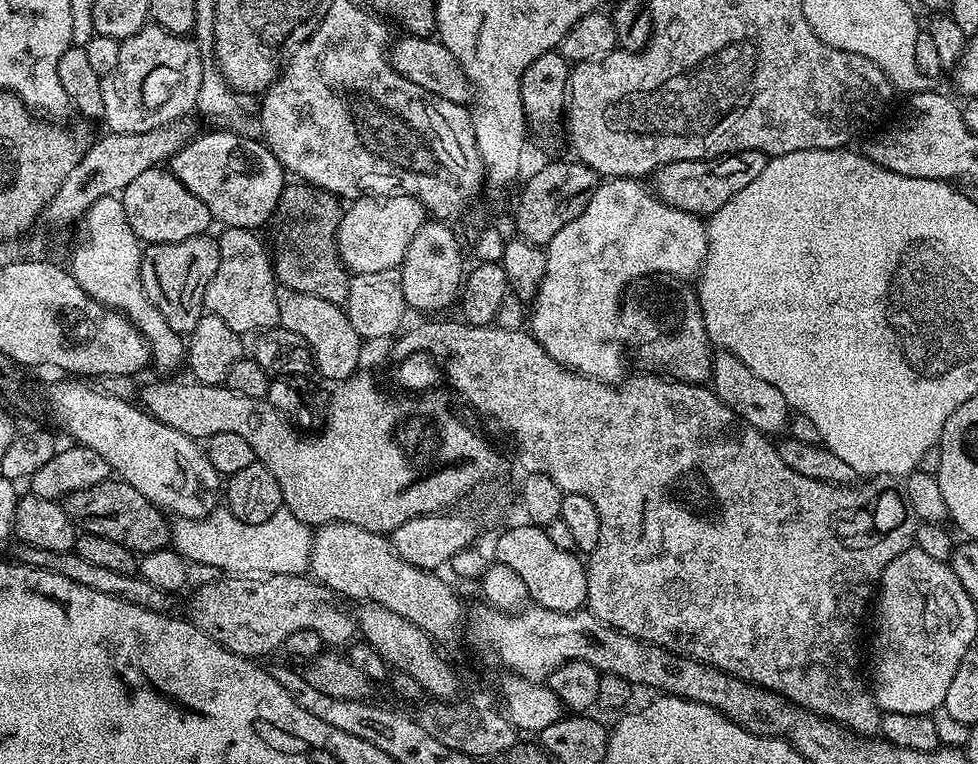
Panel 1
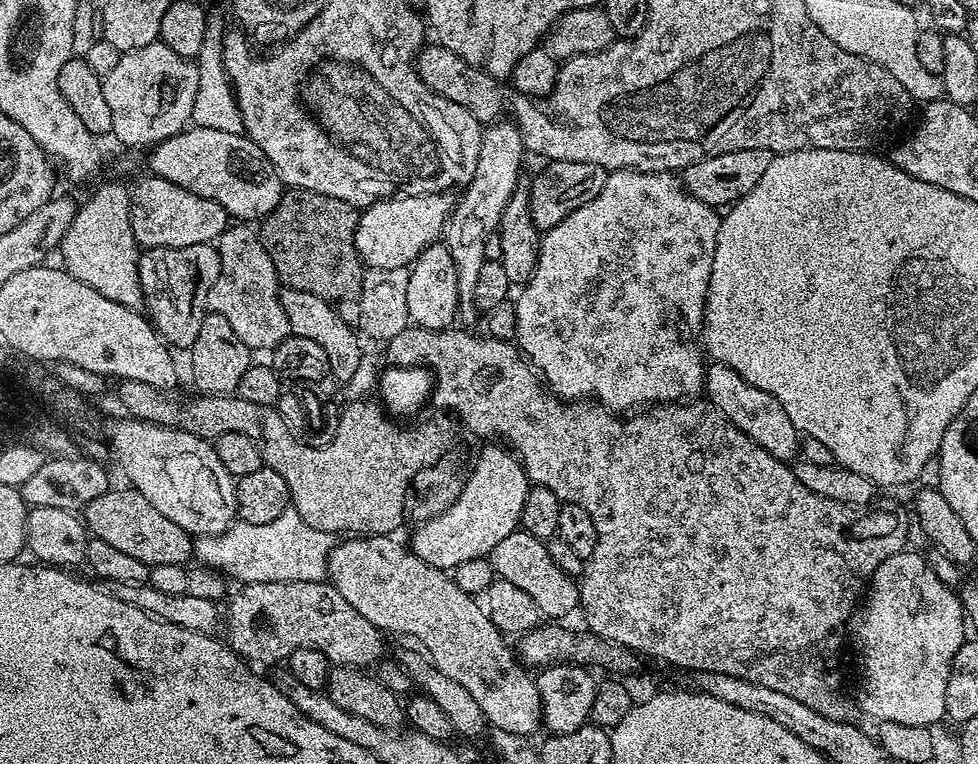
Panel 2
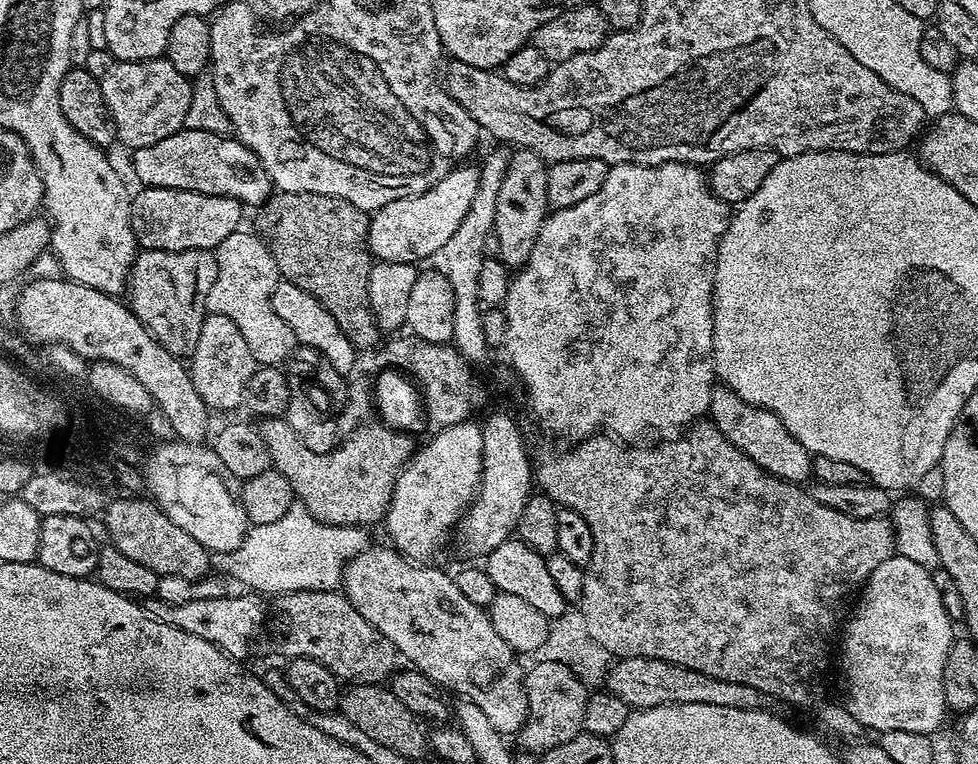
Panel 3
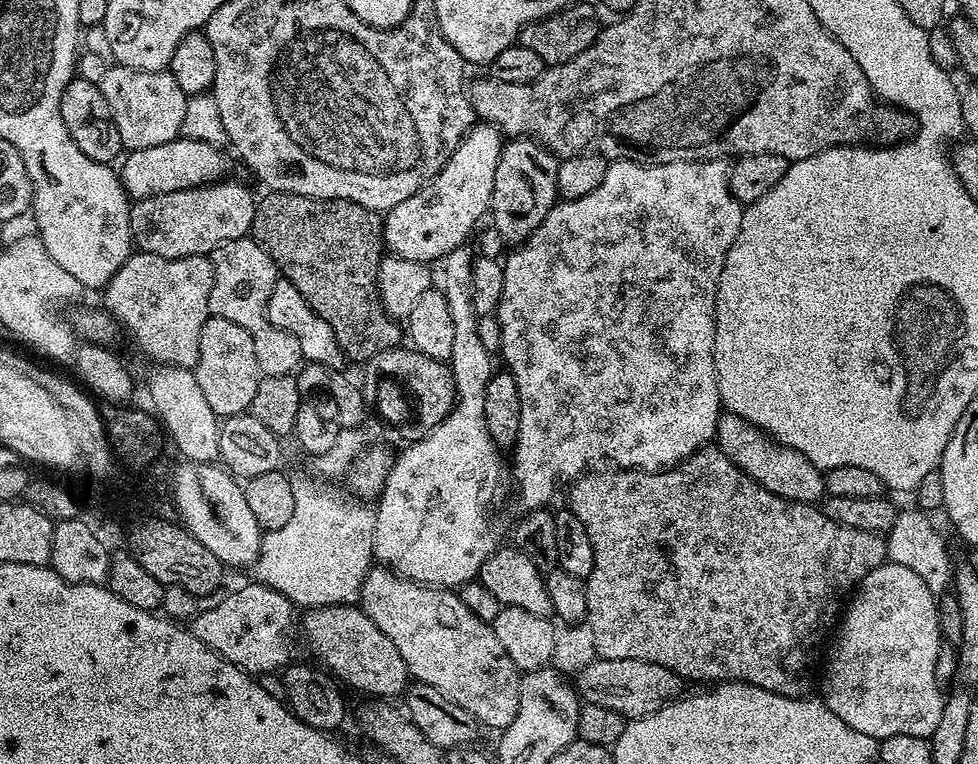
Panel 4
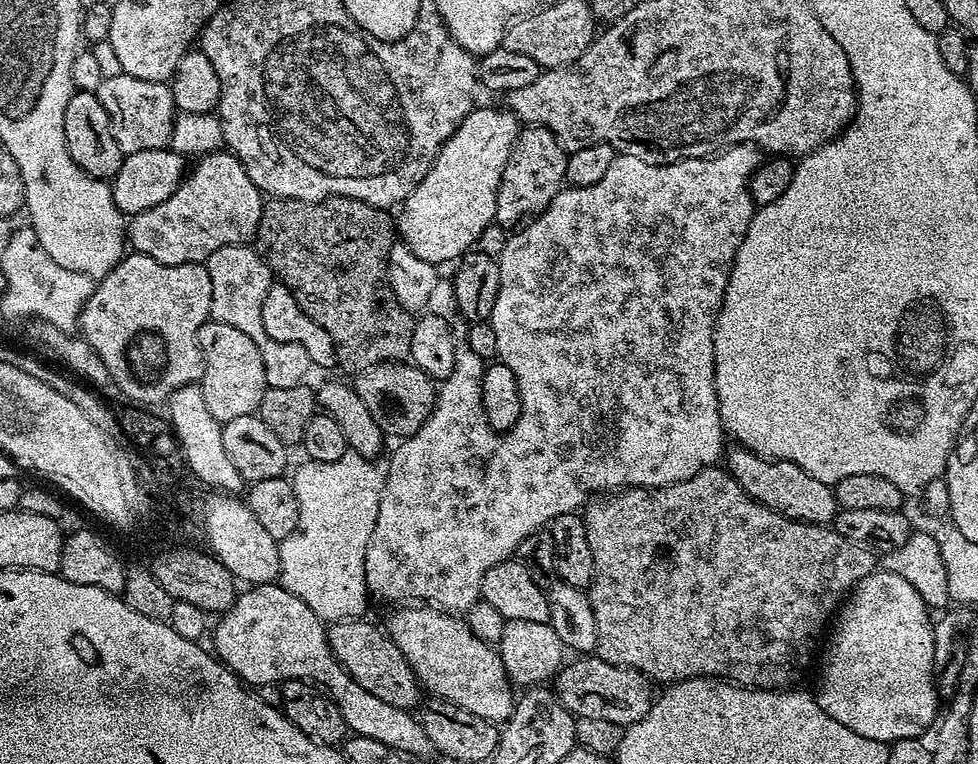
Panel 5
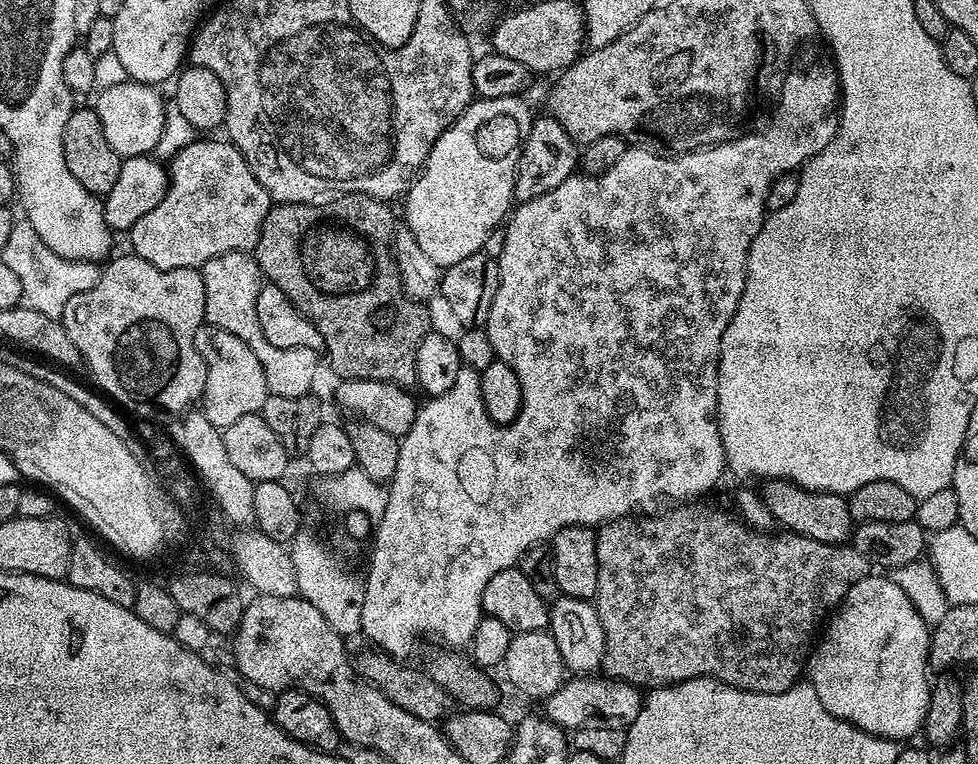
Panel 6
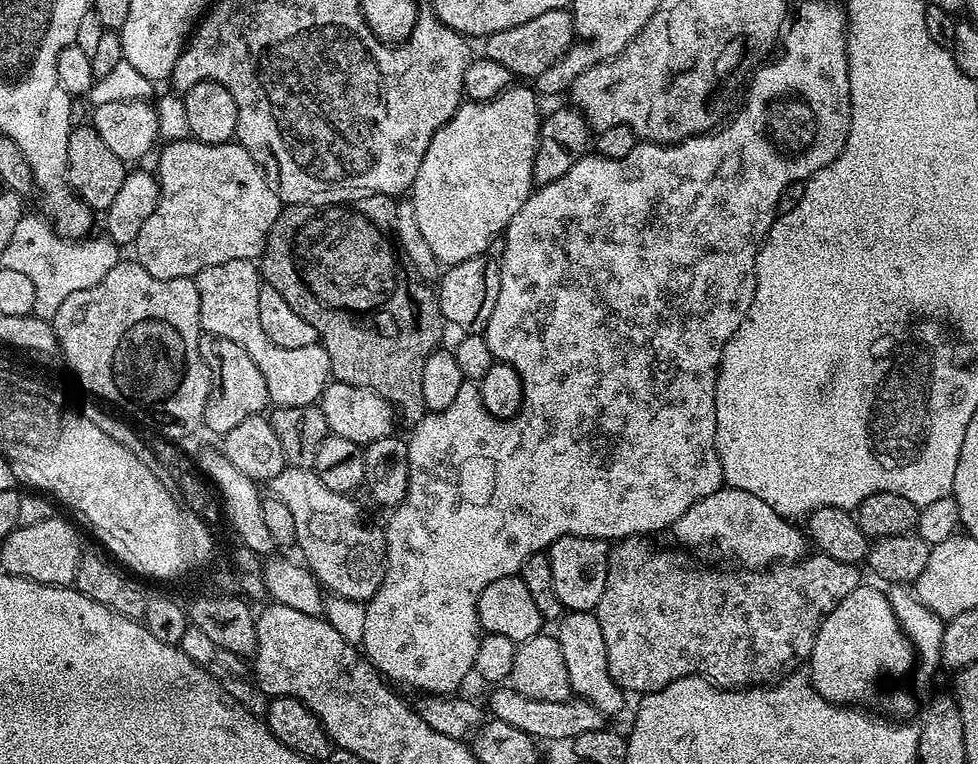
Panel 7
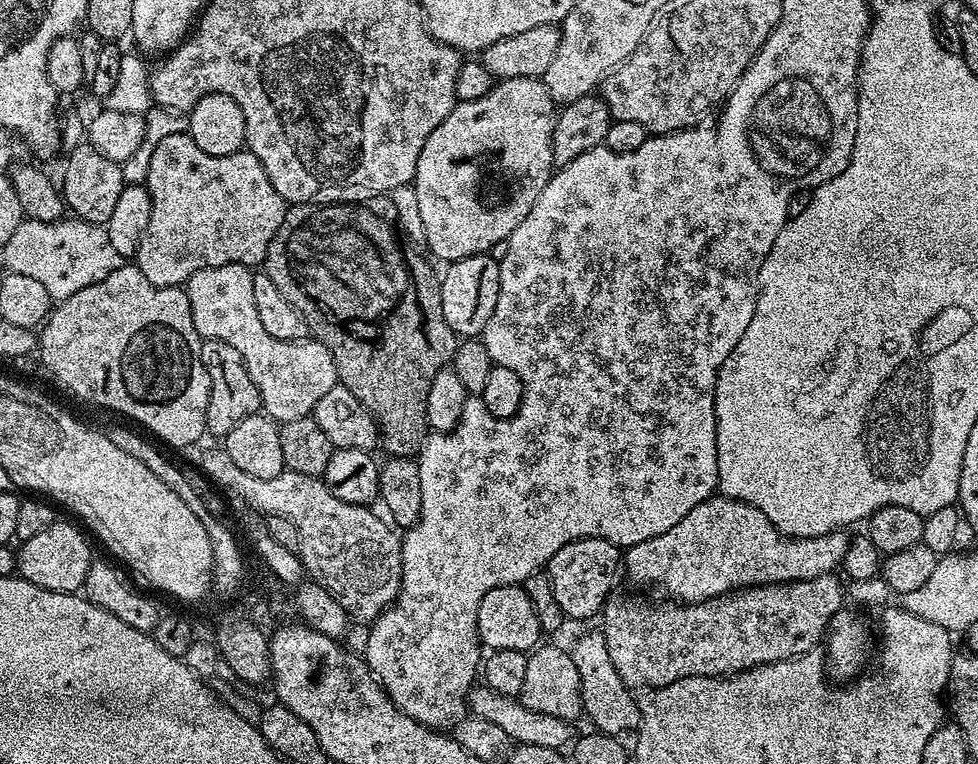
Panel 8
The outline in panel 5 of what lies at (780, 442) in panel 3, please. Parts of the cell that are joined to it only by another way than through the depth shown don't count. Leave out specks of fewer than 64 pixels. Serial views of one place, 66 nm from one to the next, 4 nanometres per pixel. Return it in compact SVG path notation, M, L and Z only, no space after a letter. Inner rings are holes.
M733 443L726 452L726 467L746 495L770 510L780 512L791 520L804 520L807 524L831 525L835 521L838 505L833 485L818 482L818 478L806 474L806 470L794 462L770 460L751 452L743 444Z

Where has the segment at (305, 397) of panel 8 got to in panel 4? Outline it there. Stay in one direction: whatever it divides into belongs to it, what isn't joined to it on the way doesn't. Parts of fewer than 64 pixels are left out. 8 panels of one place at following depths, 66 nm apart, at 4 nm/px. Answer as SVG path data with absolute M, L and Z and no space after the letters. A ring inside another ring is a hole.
M243 236L222 242L222 246L210 253L210 259L214 270L214 286L210 290L209 313L242 326L242 330L250 334L250 342L254 342L254 354L263 375L292 376L295 368L302 364L304 355L297 340L291 334L286 334L286 330L278 330L278 326L274 326L266 314L270 290L274 290L278 279L276 264L270 254L262 250L258 241Z

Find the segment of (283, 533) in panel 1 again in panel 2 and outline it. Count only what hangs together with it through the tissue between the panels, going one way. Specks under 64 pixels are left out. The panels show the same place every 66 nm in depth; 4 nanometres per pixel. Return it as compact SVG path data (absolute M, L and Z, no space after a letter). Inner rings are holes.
M292 507L286 509L274 522L265 524L233 523L217 536L201 536L195 541L194 556L201 565L215 568L224 576L241 585L258 582L314 582L328 575L328 556L332 553L334 540L329 533L306 526Z

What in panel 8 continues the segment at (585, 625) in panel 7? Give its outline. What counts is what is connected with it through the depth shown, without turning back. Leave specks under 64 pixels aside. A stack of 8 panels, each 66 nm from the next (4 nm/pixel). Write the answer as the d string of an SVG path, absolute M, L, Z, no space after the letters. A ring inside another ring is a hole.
M596 630L578 637L576 645L571 645L570 651L574 667L578 670L580 706L583 715L592 719L591 727L595 731L618 737L623 737L624 732L635 733L640 727L640 706L633 689L628 688L626 682L618 678L618 670L614 670L603 631Z

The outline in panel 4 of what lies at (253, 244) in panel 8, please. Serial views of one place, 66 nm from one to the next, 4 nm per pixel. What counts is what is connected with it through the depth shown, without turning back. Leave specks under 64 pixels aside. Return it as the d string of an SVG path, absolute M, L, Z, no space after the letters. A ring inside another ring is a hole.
M225 178L201 188L187 188L137 200L128 209L133 245L162 258L208 256L222 242L248 236L252 231L257 197L244 184Z

